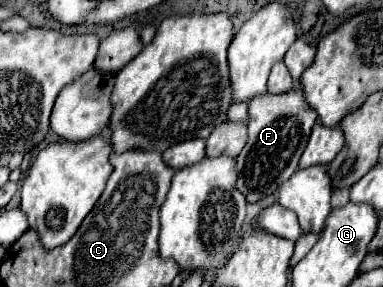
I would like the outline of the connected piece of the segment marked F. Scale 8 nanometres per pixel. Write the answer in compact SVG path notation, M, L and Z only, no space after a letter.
M300 88L278 96L262 94L248 104L248 114L248 142L236 158L236 188L248 202L258 202L260 198L276 192L276 188L296 172L306 140L310 138L310 130L316 124L316 116L306 104Z

